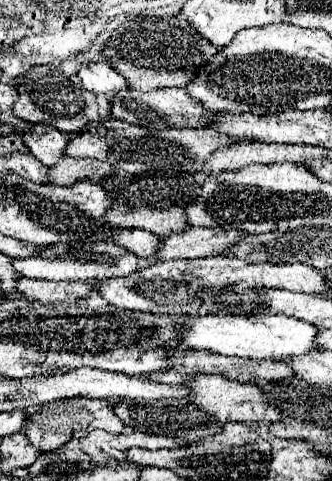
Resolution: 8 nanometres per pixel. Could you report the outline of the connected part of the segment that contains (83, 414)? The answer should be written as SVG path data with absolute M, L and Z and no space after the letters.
M71 398L71 400L55 400L49 404L43 404L35 408L35 412L27 414L25 428L21 430L29 444L41 452L51 452L71 438L83 438L91 430L107 430L111 434L121 434L123 432L123 422L113 414L111 404L105 400L91 400L91 398Z

